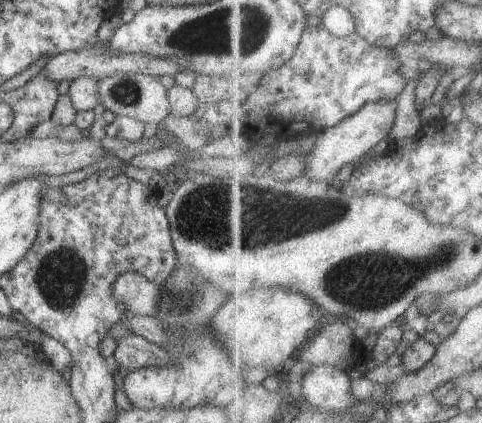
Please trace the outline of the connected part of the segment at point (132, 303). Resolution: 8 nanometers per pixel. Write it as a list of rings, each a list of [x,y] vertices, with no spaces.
[[[137,272],[123,273],[113,283],[113,296],[130,315],[154,317],[161,297],[161,286]]]

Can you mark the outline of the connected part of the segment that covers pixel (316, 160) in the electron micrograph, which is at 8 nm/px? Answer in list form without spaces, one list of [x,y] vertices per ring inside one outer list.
[[[396,101],[369,103],[359,113],[345,119],[339,126],[322,131],[314,148],[307,156],[307,170],[304,177],[312,181],[334,184],[333,181],[342,168],[346,168],[355,160],[364,158],[384,138],[390,136],[396,124],[396,112]]]

